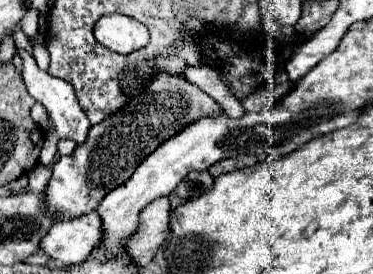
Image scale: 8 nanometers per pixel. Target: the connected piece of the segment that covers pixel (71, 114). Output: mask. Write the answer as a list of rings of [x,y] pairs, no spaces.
[[[17,50],[17,54],[19,54],[21,60],[23,60],[23,80],[25,80],[27,92],[29,92],[37,102],[41,102],[41,104],[45,106],[45,110],[49,112],[49,116],[51,116],[51,120],[53,120],[53,126],[55,126],[55,132],[47,134],[45,146],[43,146],[41,158],[39,158],[39,162],[41,162],[43,166],[49,166],[49,164],[53,162],[55,152],[57,152],[57,142],[59,142],[61,138],[71,138],[71,140],[75,140],[77,144],[83,144],[85,138],[87,138],[87,132],[89,132],[91,124],[89,124],[89,120],[85,118],[81,106],[77,104],[77,96],[75,96],[75,92],[73,92],[73,86],[69,86],[69,82],[59,80],[59,78],[51,76],[51,74],[45,72],[45,70],[39,70],[39,66],[35,64],[35,58],[33,58],[29,52]]]

